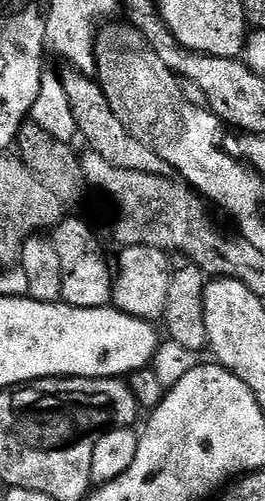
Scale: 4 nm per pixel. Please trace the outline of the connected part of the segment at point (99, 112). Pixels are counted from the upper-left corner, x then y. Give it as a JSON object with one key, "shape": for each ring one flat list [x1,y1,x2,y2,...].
{"shape":[[68,71,62,74,61,80,65,89,65,95,69,99,69,107,72,108,73,119,76,120,78,136,87,140,86,148,96,153,118,169,133,169,136,171,159,171,164,168,164,163,149,150,142,146,137,139,133,139,121,123,117,121,109,103,105,99,103,90,94,80,87,78,80,72]]}

